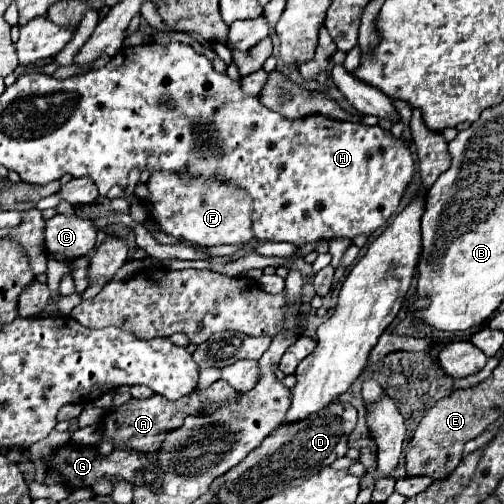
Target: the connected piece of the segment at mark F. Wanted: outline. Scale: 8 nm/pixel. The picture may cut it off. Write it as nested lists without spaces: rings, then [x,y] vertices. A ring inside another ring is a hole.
[[[154,173],[148,181],[150,197],[146,207],[152,219],[172,237],[188,239],[202,247],[214,245],[246,245],[254,239],[252,231],[252,199],[238,187],[218,181],[186,183],[178,173]]]

